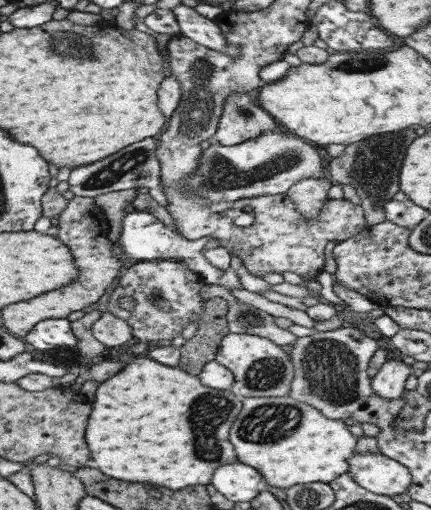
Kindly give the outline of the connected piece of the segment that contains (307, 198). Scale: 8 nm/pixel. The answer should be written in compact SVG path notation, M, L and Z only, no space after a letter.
M330 176L324 178L304 178L296 182L287 194L296 203L297 210L305 218L319 218L328 202L328 190L335 183Z

